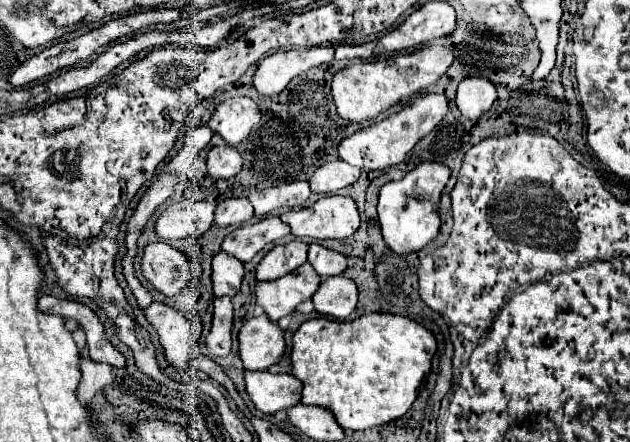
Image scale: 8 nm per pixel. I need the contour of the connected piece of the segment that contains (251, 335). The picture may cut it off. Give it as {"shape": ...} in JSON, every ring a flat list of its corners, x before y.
{"shape":[[265,314,247,320,239,330,239,356,245,370,267,370,285,352,283,330]]}

